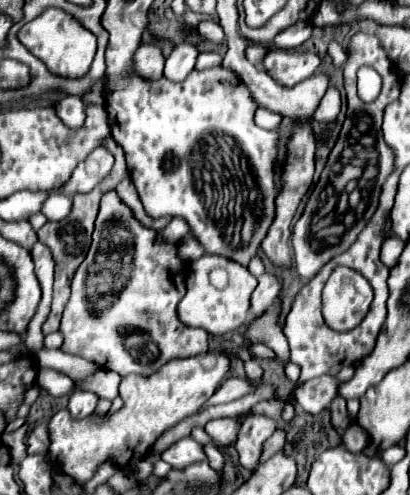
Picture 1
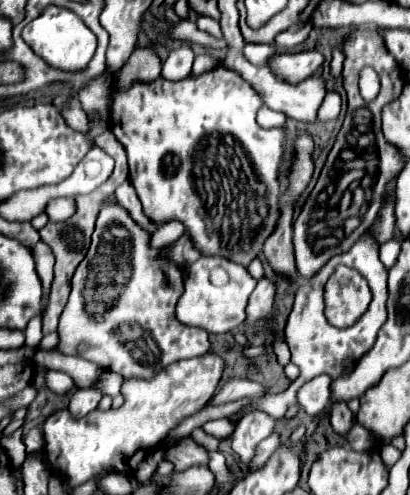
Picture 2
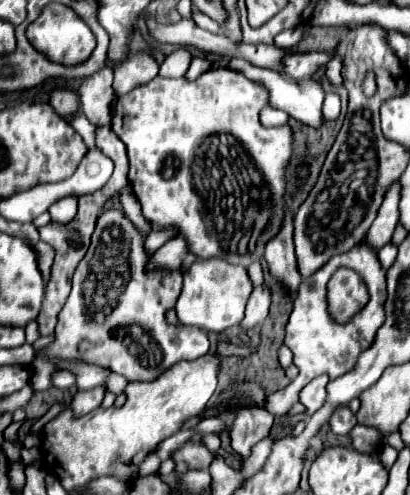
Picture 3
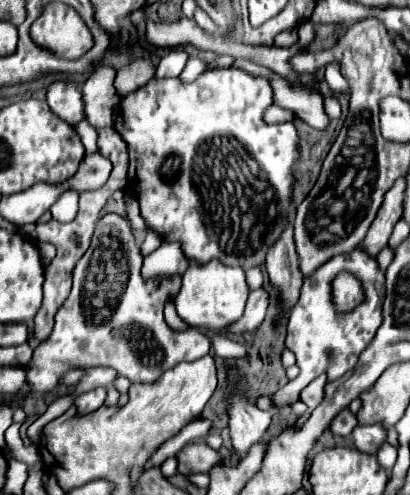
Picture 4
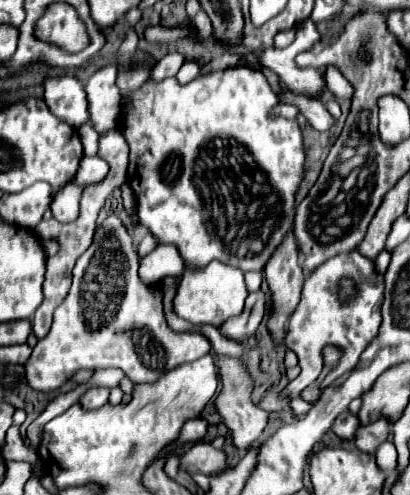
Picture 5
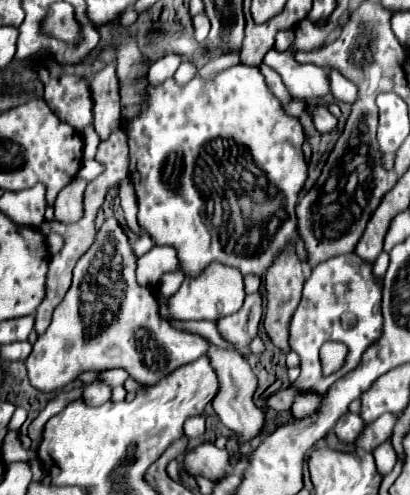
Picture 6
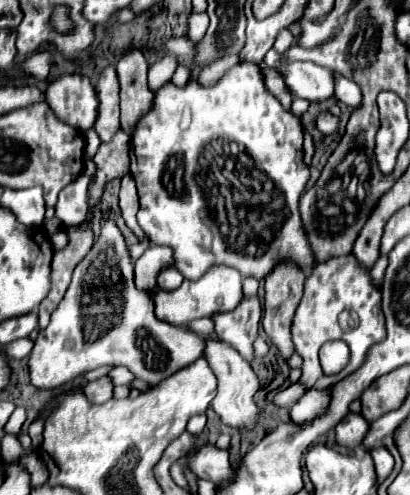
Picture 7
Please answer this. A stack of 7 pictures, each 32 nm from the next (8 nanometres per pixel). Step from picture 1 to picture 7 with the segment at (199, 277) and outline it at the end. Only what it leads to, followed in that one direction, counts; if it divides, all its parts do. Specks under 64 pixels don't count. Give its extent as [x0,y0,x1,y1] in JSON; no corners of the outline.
[152,264,242,326]

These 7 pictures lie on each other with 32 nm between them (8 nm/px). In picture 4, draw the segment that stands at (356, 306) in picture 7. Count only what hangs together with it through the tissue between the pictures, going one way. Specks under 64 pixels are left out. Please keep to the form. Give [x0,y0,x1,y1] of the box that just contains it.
[270,248,386,412]

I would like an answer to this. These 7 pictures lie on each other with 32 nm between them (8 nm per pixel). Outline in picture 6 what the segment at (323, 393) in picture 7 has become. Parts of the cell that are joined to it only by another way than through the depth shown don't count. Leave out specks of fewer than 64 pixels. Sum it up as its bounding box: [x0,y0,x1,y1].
[291,394,320,418]

